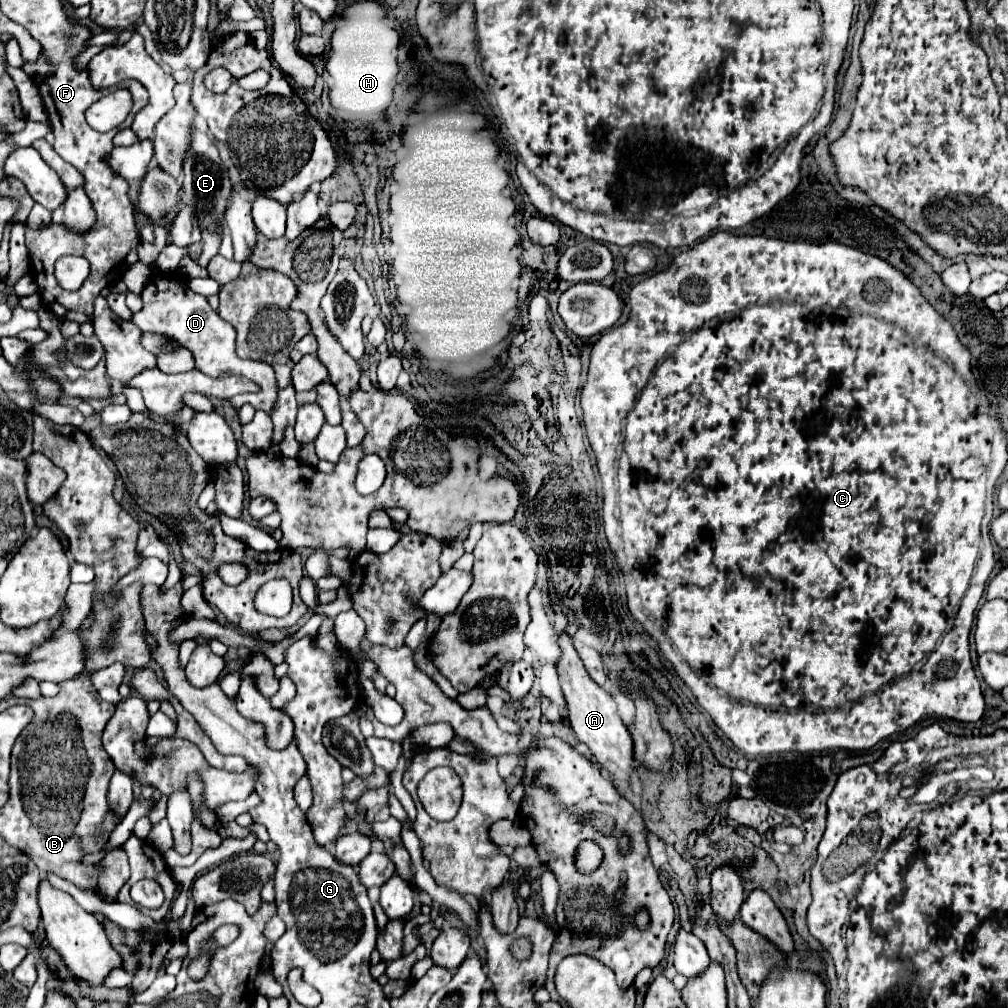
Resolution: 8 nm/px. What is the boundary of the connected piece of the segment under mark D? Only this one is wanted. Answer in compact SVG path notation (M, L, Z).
M158 273L152 277L152 285L146 285L142 291L142 309L134 313L132 321L144 329L144 331L156 331L156 333L168 333L170 337L176 337L190 353L194 355L196 369L210 377L224 377L224 375L244 375L250 381L258 383L263 389L263 396L232 397L230 403L234 407L242 407L244 403L250 403L254 409L262 409L266 413L272 411L272 405L276 401L276 379L274 369L268 363L260 361L244 361L238 359L234 353L234 339L236 331L230 323L226 323L206 301L204 295L194 293L186 287L186 279L182 275L166 275Z

